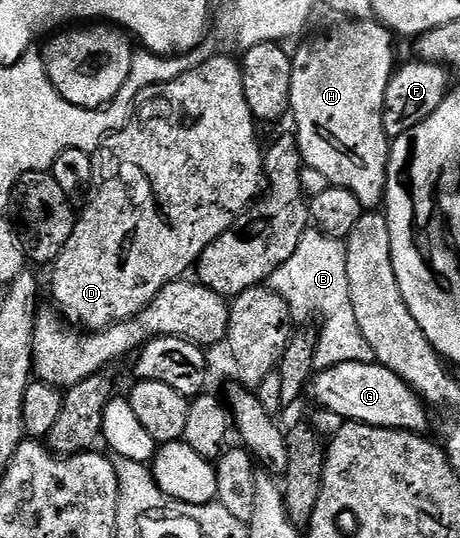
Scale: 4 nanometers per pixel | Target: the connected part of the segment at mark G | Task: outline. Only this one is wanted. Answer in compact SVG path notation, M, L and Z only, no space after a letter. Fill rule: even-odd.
M340 362L331 368L315 371L308 396L324 411L339 416L342 422L367 424L373 428L398 428L401 432L415 434L427 431L426 401L416 395L412 386L400 378L400 374L377 362Z

